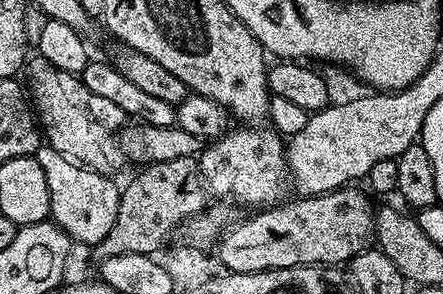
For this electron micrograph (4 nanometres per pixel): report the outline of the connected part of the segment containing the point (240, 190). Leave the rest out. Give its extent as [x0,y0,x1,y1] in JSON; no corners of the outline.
[197,126,288,206]

